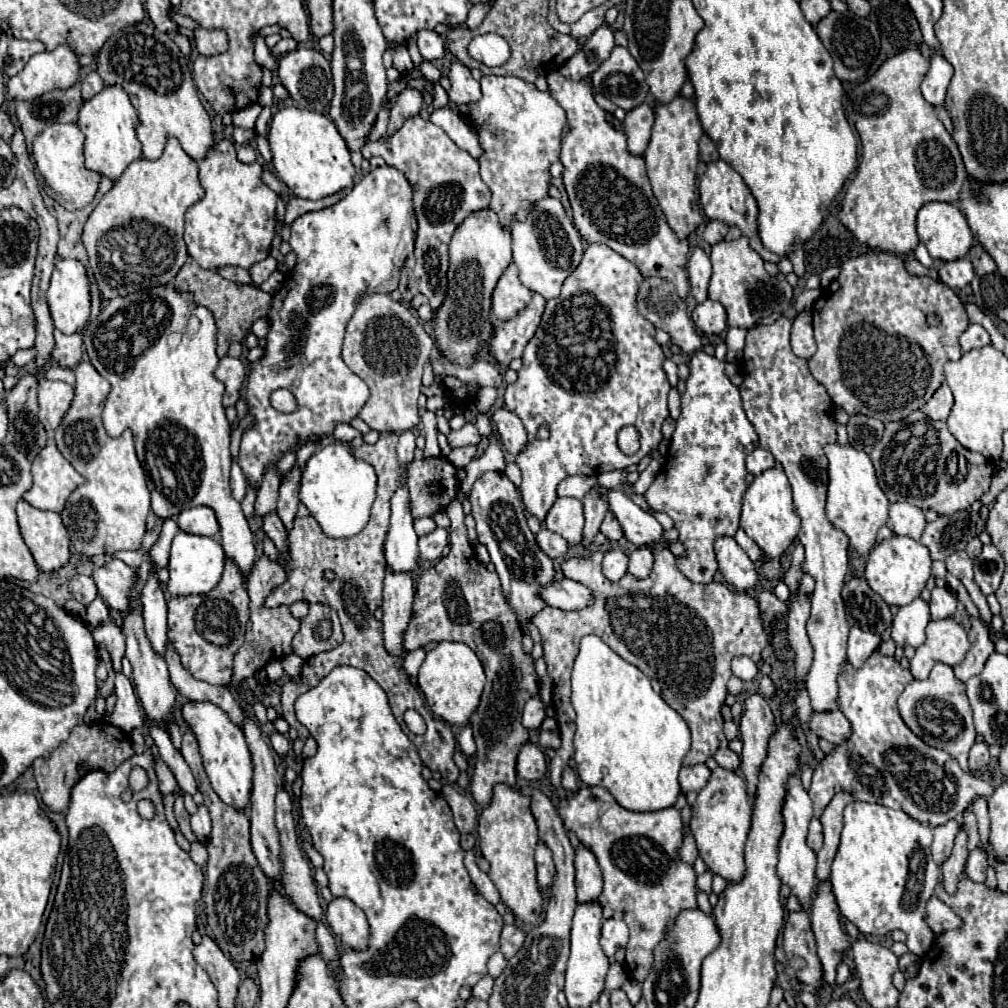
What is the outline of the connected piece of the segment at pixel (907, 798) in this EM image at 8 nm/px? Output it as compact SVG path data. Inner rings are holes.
M874 652L860 670L852 668L848 662L844 664L842 676L838 678L838 704L854 732L852 738L836 746L812 774L808 794L816 818L820 818L836 792L846 790L856 800L904 810L910 818L934 828L962 814L976 796L988 798L992 794L994 788L988 782L964 772L950 754L924 744L902 722L896 698L912 680L910 670L904 670L894 658L882 656L880 652Z

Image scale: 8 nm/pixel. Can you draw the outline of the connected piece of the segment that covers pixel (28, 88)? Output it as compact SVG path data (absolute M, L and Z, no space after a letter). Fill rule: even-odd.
M58 46L52 52L34 54L22 74L8 80L8 96L12 100L30 100L50 90L70 88L78 80L78 62L70 46Z

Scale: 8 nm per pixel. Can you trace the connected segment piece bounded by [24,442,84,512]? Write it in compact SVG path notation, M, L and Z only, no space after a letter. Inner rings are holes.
M54 442L46 444L32 460L32 478L34 484L24 494L24 500L34 508L52 512L60 512L68 496L84 484L84 478L60 454Z

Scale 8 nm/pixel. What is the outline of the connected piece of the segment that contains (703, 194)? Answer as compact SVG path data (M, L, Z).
M716 160L716 162L710 162L704 176L700 178L700 184L698 184L698 192L700 192L700 208L704 210L706 218L708 220L720 220L724 222L726 226L738 226L740 232L750 238L750 248L756 250L766 262L778 262L780 256L768 252L762 248L762 242L758 238L758 226L756 226L756 218L758 218L758 206L756 206L756 200L754 196L750 194L748 186L744 184L742 176L730 166L726 164L724 160Z

